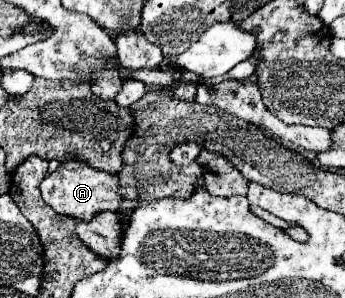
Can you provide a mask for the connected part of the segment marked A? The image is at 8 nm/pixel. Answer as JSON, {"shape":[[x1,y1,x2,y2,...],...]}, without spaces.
{"shape":[[78,160,60,164,58,170,54,170,50,176,44,178,40,192,42,192,44,202,50,204,54,212,76,216,84,222,92,220,102,210,116,212,122,204,122,196,118,194,118,176,112,176,108,172,100,172,84,162,78,162]]}

